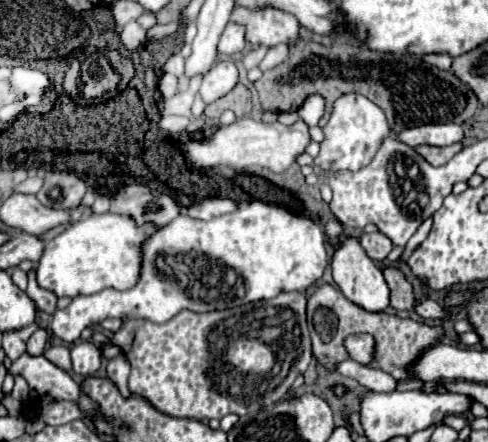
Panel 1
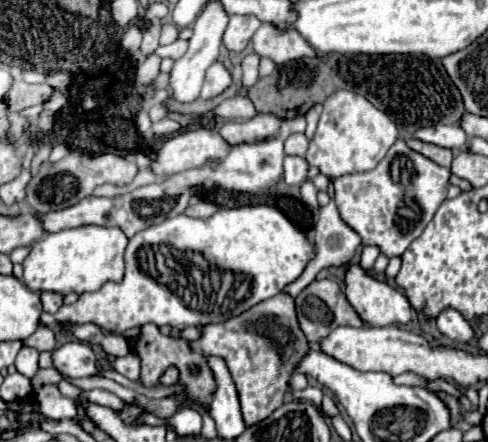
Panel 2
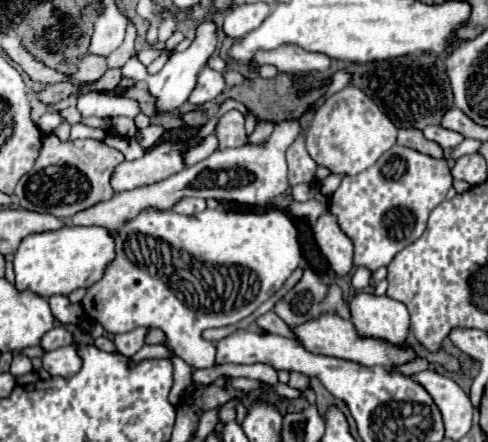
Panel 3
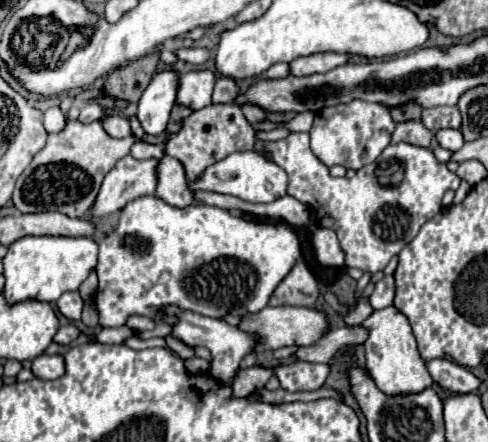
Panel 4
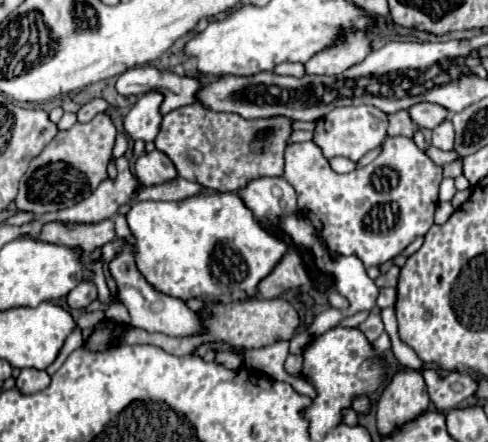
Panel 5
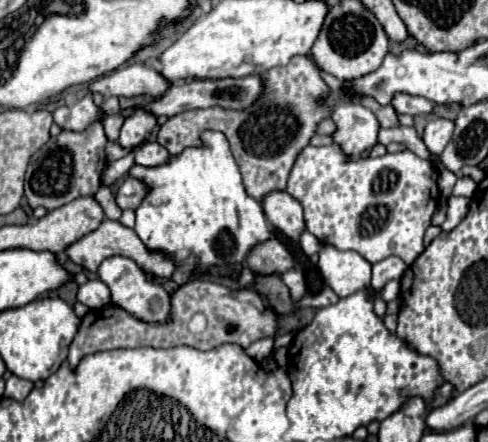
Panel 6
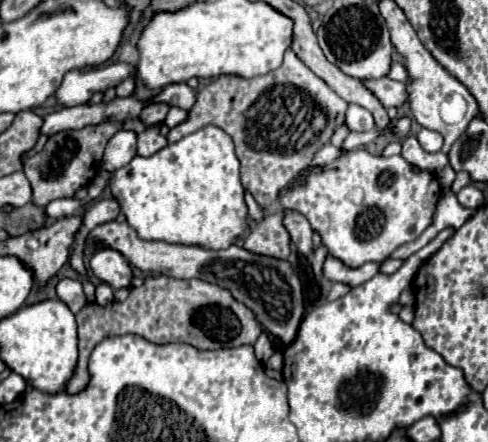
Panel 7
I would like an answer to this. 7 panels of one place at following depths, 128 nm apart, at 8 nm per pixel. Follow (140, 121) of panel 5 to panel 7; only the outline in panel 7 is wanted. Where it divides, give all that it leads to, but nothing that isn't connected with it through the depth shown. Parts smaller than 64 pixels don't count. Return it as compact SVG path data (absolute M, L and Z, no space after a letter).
M134 130L116 132L106 146L106 152L102 158L102 168L114 172L114 170L122 168L124 164L128 164L136 156L136 136L138 134Z

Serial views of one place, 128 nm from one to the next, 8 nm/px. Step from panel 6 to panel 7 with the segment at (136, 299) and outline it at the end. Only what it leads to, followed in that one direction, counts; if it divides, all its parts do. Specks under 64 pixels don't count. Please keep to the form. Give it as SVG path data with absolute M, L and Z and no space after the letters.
M110 248L98 250L90 258L90 266L94 276L98 276L102 282L112 286L114 290L130 288L132 284L132 268L128 260L116 250L110 250Z

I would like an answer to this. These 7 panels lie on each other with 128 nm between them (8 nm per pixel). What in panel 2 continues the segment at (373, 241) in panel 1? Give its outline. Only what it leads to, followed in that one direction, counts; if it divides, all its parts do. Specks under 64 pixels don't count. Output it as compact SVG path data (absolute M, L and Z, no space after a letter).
M364 246L362 254L360 254L360 266L364 270L372 270L378 254L380 254L380 248L376 248L376 246Z

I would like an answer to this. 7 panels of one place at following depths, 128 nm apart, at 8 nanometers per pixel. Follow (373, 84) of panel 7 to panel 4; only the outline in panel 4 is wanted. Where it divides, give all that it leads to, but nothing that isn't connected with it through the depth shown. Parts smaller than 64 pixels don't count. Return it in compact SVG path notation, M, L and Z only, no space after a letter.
M436 106L436 108L426 108L422 112L422 124L438 132L442 128L456 128L460 130L460 110L458 106Z

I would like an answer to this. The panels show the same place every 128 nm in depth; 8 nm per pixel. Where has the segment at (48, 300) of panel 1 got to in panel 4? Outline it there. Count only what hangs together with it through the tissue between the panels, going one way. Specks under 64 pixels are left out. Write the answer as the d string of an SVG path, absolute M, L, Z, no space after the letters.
M64 292L64 294L56 300L56 308L58 308L58 312L60 312L64 318L68 318L68 320L80 320L84 302L82 302L82 298L80 298L78 292Z

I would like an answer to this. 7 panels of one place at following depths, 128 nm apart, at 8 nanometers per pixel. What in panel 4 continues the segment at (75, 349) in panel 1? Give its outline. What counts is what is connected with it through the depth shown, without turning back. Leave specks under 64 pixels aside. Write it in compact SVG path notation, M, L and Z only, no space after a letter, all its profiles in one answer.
M42 354L38 358L34 358L32 362L32 372L34 376L42 378L42 380L54 380L64 376L64 356L62 354Z

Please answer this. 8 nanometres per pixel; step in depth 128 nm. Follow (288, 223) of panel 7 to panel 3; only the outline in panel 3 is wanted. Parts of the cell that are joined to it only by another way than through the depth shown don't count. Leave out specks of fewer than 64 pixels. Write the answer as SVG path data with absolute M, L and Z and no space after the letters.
M286 120L276 124L272 136L264 146L254 146L254 144L244 144L240 148L224 148L216 150L212 156L206 160L194 164L192 168L184 168L182 172L160 180L156 184L144 186L144 188L134 188L132 192L120 192L114 194L110 200L102 200L100 204L94 204L92 208L86 208L84 212L78 212L76 216L70 218L72 226L102 226L108 228L110 232L116 232L122 228L132 216L138 216L140 212L148 208L156 210L172 210L174 204L178 204L184 196L194 196L194 198L216 198L216 200L234 200L240 204L254 204L254 206L266 206L270 204L276 196L284 194L288 190L288 180L286 180L286 150L296 140L300 134L300 124L298 120Z

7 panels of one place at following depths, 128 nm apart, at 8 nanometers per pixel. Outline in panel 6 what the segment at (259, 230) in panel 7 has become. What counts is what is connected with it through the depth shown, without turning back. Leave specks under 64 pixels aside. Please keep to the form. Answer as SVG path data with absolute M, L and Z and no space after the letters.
M270 238L264 244L258 244L248 256L248 266L256 276L272 276L272 274L280 276L292 270L294 264L296 262L292 254L276 238Z

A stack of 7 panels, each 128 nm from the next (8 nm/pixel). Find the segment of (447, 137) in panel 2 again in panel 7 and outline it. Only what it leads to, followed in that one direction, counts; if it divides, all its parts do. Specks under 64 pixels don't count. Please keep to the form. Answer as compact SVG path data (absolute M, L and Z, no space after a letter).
M422 128L418 132L418 142L426 152L438 152L444 144L444 138L440 136L440 132L432 132L428 128Z

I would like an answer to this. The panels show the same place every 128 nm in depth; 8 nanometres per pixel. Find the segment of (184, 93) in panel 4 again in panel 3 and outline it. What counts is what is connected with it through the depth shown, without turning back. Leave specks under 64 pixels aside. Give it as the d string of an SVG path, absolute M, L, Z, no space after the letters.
M206 66L200 76L198 76L198 84L192 92L192 96L188 98L188 102L192 104L204 104L204 102L210 102L214 100L222 90L226 88L226 82L224 82L224 76L216 70L212 70L210 66Z

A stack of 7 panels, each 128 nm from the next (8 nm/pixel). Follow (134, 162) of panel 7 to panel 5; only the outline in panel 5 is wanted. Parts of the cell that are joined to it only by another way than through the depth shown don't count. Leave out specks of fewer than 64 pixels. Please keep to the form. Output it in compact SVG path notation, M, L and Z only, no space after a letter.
M224 192L220 196L206 194L182 202L132 202L126 220L136 240L134 260L140 268L140 274L158 292L180 300L224 300L224 304L228 304L228 300L248 300L248 296L254 300L258 294L256 284L260 284L260 280L264 280L264 276L276 268L276 260L286 256L290 250L288 244L268 234L258 224L254 214L240 198L236 198L234 192Z

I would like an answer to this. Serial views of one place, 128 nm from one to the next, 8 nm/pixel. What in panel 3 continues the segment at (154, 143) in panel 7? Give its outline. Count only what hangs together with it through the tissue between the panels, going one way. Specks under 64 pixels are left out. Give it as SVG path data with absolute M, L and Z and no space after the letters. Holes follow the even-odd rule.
M202 128L198 134L204 138L204 144L202 144L202 146L196 146L196 148L192 148L192 150L186 152L186 156L184 156L186 166L192 166L192 164L196 164L196 162L208 158L208 156L216 150L216 134L214 134L214 132L210 132L210 134L206 136L206 128ZM184 198L174 206L174 210L178 214L194 216L194 214L200 214L202 210L206 210L206 200L202 200L202 198Z

